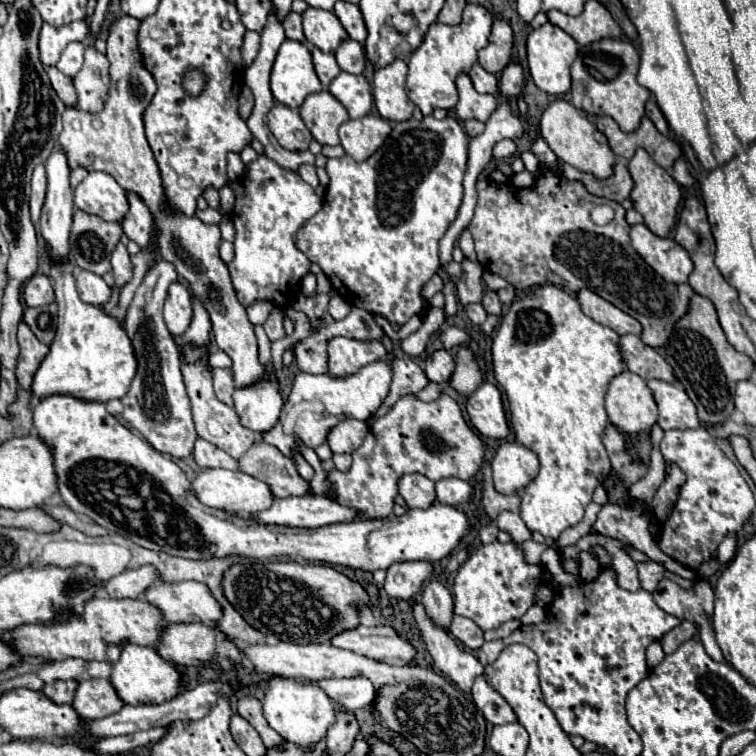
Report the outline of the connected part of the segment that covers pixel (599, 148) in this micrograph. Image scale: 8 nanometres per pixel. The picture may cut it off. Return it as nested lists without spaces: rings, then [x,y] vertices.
[[[556,98],[554,102],[550,102],[550,106],[542,112],[540,134],[546,140],[546,144],[550,146],[550,150],[558,156],[560,162],[566,162],[578,170],[590,172],[596,178],[608,178],[612,174],[612,166],[614,166],[616,158],[614,158],[604,134],[570,102],[566,102],[562,98]]]

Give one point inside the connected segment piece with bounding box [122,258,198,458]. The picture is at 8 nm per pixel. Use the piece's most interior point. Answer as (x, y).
(157, 405)

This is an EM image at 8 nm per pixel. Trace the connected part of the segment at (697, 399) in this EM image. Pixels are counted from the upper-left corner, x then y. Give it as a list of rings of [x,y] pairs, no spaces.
[[[692,294],[690,310],[676,322],[664,346],[664,356],[674,370],[674,376],[682,382],[686,394],[696,404],[698,416],[702,420],[702,428],[718,426],[724,420],[728,420],[734,408],[732,390],[740,380],[750,378],[750,372],[754,370],[754,362],[746,354],[736,352],[728,344],[718,324],[714,304],[700,294]]]

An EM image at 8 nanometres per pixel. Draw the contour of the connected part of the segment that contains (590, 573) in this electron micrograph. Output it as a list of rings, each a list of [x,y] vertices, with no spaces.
[[[588,552],[580,554],[580,577],[584,582],[596,579],[600,571],[600,565],[591,554],[588,554]]]

